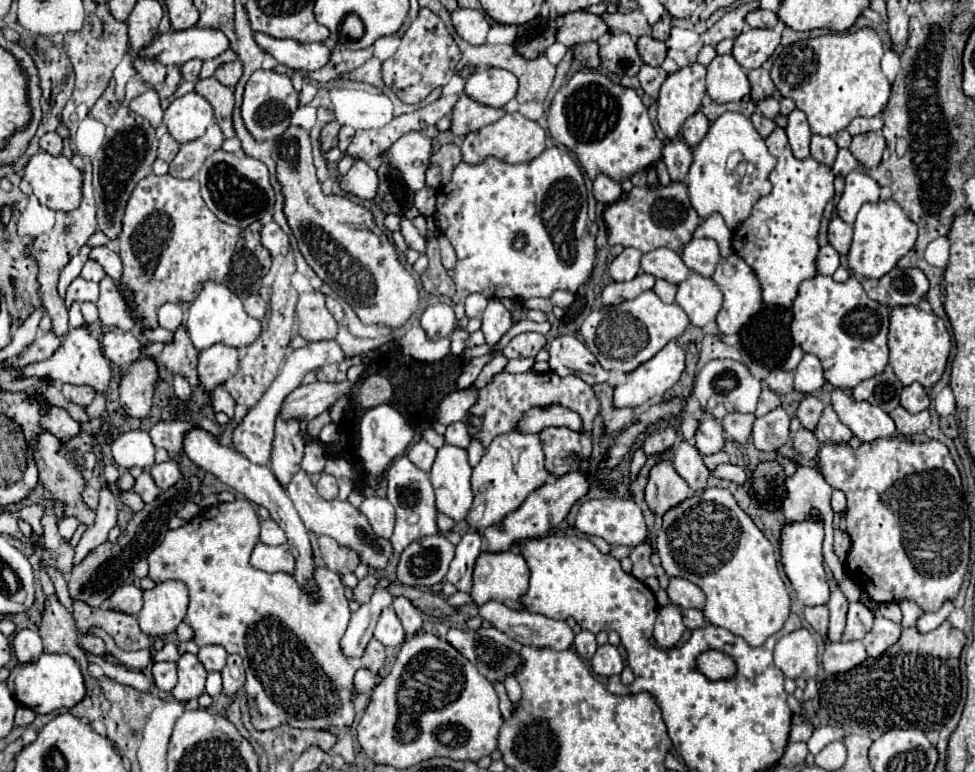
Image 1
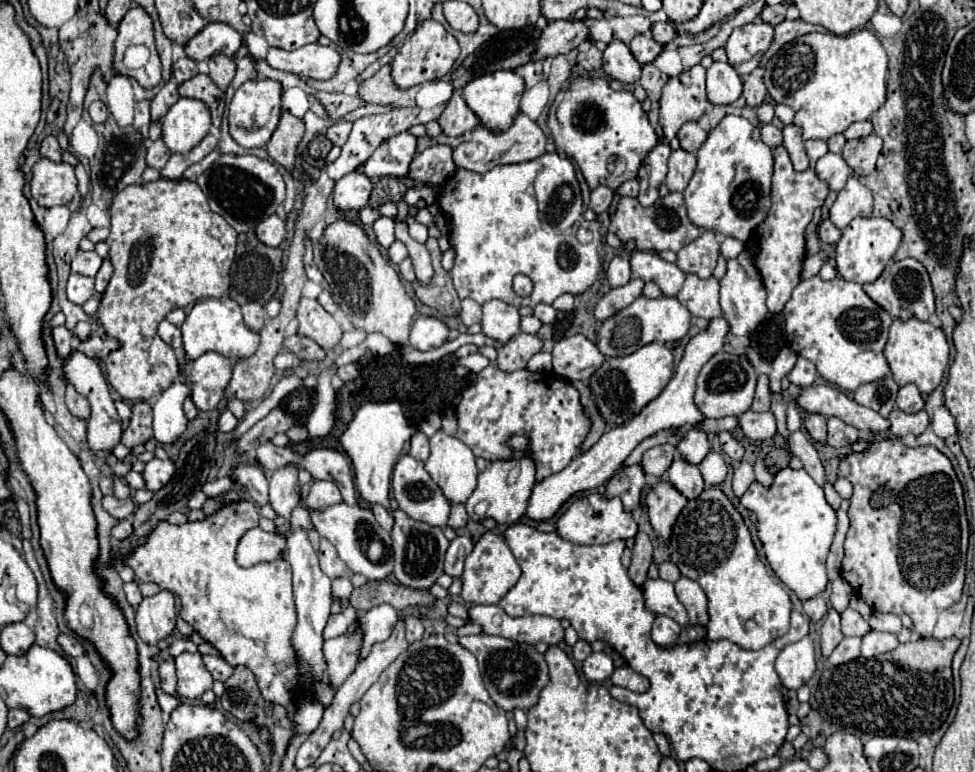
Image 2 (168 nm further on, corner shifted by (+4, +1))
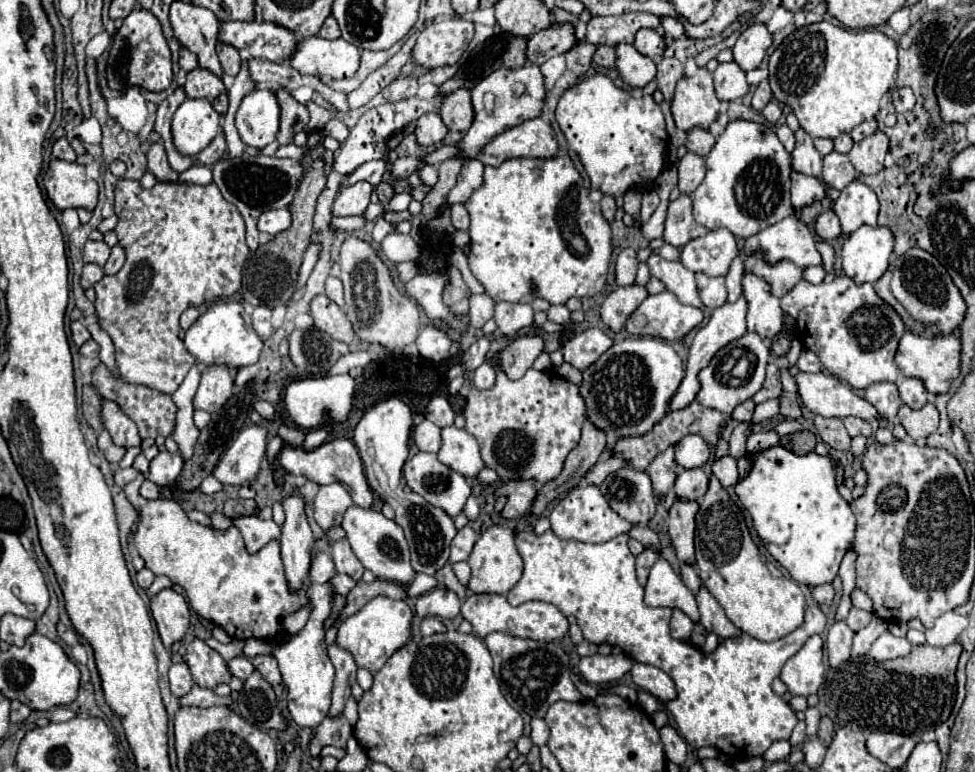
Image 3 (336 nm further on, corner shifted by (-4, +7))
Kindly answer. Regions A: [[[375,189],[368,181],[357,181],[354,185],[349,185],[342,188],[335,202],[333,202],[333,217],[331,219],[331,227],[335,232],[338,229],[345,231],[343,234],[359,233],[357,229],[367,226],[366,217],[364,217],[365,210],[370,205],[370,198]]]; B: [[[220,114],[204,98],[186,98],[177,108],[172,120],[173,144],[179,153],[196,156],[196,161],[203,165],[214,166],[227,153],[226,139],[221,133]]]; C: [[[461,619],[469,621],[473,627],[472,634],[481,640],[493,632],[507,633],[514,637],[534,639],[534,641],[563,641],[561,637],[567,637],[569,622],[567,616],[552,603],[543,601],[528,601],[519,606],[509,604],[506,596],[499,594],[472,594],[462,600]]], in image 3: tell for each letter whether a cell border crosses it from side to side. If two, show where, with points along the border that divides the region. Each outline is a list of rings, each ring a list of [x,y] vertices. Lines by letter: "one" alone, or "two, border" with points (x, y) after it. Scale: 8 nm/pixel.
A: two, border (363, 214), (348, 215), (333, 216)
B: two, border (220, 133), (207, 144), (195, 155)
C: one

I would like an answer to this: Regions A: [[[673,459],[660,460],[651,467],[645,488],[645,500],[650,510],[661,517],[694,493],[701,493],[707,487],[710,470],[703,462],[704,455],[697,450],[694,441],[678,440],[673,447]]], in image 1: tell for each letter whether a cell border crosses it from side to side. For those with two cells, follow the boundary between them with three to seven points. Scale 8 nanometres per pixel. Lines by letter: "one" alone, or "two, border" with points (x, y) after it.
A: two, border (672, 460), (672, 466), (693, 493)

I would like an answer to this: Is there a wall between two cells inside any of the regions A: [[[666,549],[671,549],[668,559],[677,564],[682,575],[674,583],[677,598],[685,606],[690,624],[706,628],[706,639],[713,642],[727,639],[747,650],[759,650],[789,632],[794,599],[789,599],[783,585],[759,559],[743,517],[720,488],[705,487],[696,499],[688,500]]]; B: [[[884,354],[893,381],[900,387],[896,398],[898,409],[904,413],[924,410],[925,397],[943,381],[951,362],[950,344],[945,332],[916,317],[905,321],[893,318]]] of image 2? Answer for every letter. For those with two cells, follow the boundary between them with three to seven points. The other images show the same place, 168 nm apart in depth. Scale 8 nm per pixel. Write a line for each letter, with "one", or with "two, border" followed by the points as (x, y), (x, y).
A: two, border (682, 576), (692, 578), (700, 586), (707, 599), (709, 618), (706, 627)
B: two, border (900, 388), (908, 382), (912, 382), (925, 396)

